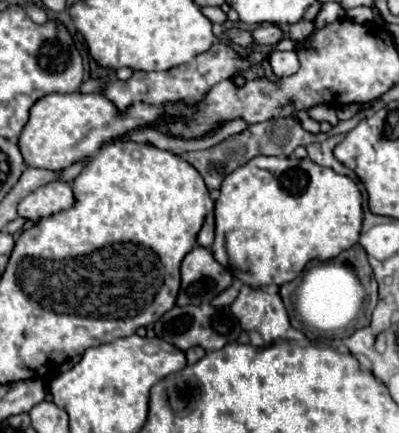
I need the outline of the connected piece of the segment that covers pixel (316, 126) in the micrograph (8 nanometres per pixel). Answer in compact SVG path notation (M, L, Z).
M298 111L296 115L298 115L298 119L300 119L300 123L304 125L306 131L310 131L310 133L318 133L320 131L320 123L314 121L306 111Z

